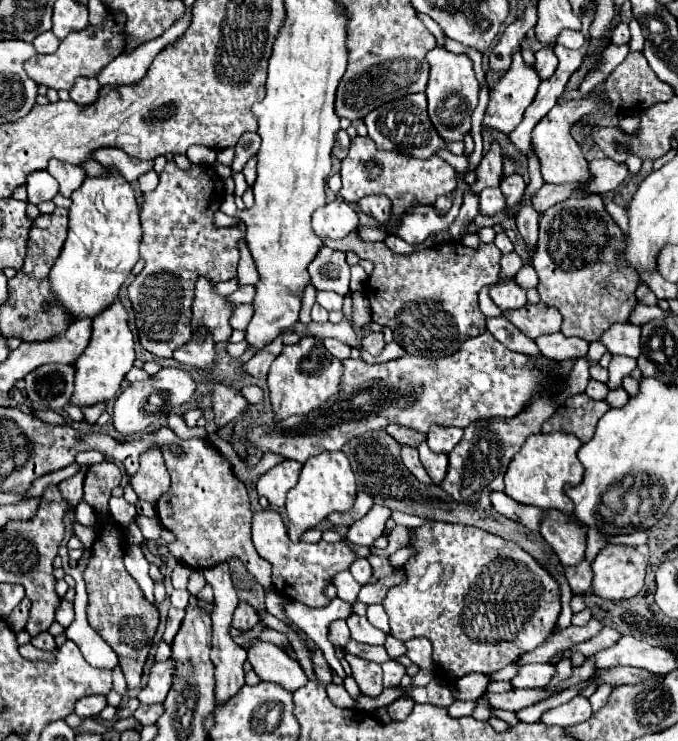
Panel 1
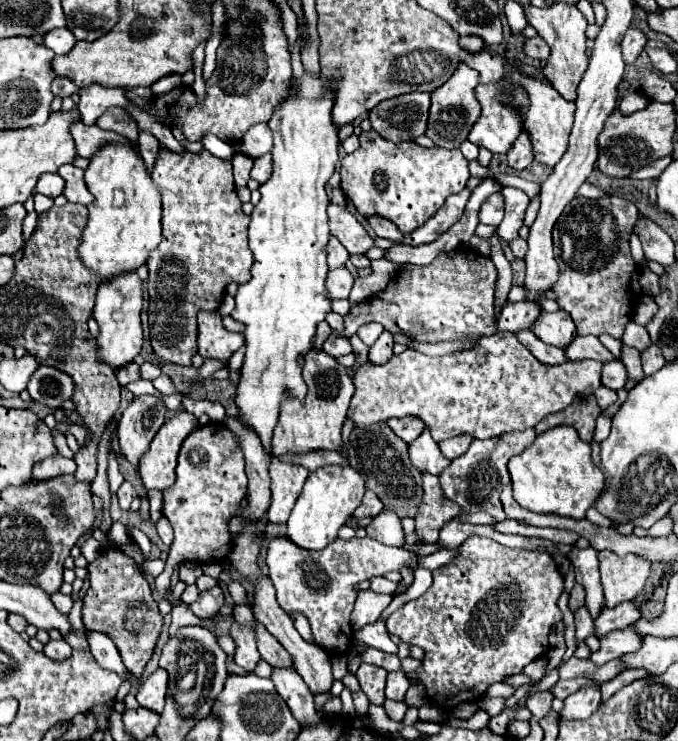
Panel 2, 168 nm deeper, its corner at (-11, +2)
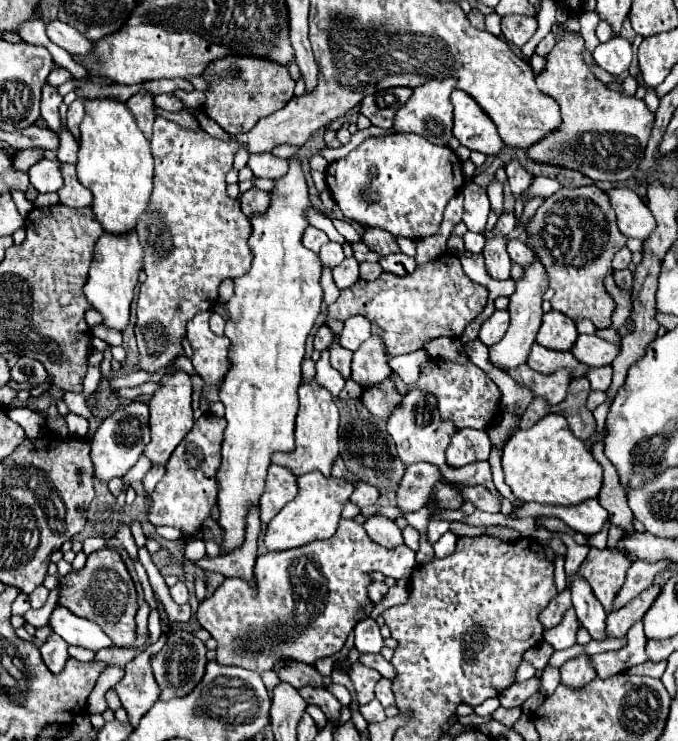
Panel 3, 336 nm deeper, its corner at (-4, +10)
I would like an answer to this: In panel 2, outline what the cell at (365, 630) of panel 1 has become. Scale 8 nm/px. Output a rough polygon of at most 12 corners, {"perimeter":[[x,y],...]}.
{"perimeter":[[383,619],[357,629],[355,639],[397,653]]}

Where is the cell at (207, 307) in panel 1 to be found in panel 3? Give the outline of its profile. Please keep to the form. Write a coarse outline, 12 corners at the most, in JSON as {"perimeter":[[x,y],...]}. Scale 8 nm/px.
{"perimeter":[[212,309],[188,321],[192,365],[206,385],[230,369],[230,341],[210,327]]}

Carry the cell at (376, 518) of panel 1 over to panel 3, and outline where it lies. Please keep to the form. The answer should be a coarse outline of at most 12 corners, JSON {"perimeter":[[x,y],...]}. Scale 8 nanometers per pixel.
{"perimeter":[[388,517],[364,523],[372,541],[386,549],[402,545],[402,531]]}

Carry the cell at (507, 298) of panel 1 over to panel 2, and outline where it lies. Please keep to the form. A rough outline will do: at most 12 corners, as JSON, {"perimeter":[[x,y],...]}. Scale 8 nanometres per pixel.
{"perimeter":[[507,301],[499,331],[529,329],[541,313],[535,301]]}

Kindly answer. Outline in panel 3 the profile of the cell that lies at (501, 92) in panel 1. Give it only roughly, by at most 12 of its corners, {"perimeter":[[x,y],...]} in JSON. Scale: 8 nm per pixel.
{"perimeter":[[458,89],[452,133],[460,145],[484,155],[504,147],[496,125]]}

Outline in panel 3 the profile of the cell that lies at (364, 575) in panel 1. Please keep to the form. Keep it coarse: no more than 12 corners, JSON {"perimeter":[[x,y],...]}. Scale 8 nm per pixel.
{"perimeter":[[374,581],[368,589],[372,603],[380,603],[388,587]]}

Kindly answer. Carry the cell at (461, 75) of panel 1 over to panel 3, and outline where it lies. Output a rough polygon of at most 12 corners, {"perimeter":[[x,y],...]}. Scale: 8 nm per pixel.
{"perimeter":[[428,81],[396,111],[394,131],[452,139],[456,81]]}

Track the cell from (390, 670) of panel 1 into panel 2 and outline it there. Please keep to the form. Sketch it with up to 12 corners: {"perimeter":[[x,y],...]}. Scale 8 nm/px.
{"perimeter":[[405,671],[387,677],[385,695],[403,701],[409,685]]}

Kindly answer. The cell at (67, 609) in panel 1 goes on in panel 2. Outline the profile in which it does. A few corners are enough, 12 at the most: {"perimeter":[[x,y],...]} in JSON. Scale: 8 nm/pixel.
{"perimeter":[[55,593],[51,601],[63,615],[73,607],[71,595]]}

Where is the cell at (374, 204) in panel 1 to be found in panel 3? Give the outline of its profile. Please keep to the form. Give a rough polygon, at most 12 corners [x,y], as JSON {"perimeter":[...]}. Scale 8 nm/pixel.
{"perimeter":[[366,229],[362,241],[380,257],[400,251],[396,237]]}

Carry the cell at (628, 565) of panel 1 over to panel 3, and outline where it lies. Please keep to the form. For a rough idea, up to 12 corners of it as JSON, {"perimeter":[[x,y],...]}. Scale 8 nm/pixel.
{"perimeter":[[590,549],[580,565],[606,613],[632,561],[612,549]]}

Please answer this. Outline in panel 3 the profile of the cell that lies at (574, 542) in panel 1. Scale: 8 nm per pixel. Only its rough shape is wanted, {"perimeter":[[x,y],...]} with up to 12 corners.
{"perimeter":[[580,575],[572,605],[594,641],[606,639],[606,611]]}

